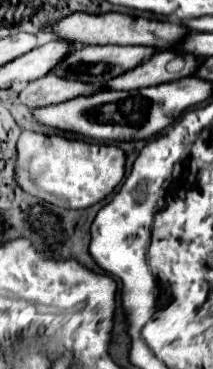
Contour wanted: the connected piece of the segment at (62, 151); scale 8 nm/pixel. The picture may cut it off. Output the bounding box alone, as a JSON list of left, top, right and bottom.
[16,131,124,209]

